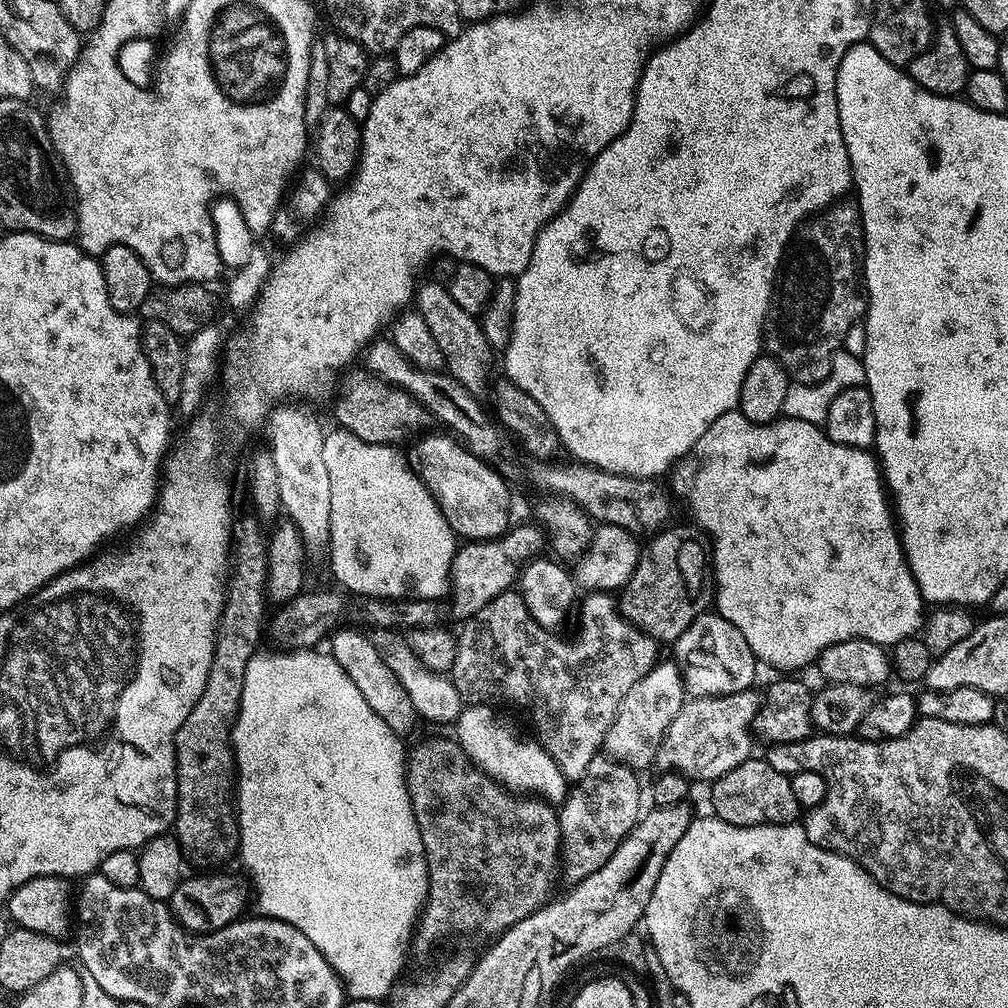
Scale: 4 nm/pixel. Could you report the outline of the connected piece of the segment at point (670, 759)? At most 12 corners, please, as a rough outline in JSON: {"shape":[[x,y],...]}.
{"shape":[[756,690],[685,699],[656,755],[689,781],[753,755]]}

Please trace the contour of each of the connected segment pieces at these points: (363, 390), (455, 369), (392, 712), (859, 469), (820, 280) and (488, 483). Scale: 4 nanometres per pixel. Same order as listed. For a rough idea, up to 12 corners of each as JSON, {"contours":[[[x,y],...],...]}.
{"contours":[[[345,371],[332,416],[362,442],[395,445],[426,420],[410,393]],[[421,283],[415,311],[426,318],[444,368],[466,390],[489,385],[492,348],[444,288]],[[337,627],[330,654],[397,734],[418,715],[367,635]],[[722,414],[684,455],[761,665],[921,631],[879,459]],[[837,203],[787,253],[762,337],[826,379],[865,315],[864,223]],[[457,437],[407,449],[457,537],[503,537],[507,482]]]}

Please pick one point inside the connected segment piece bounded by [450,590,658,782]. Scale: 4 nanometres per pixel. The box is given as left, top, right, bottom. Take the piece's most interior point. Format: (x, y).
(570, 691)

